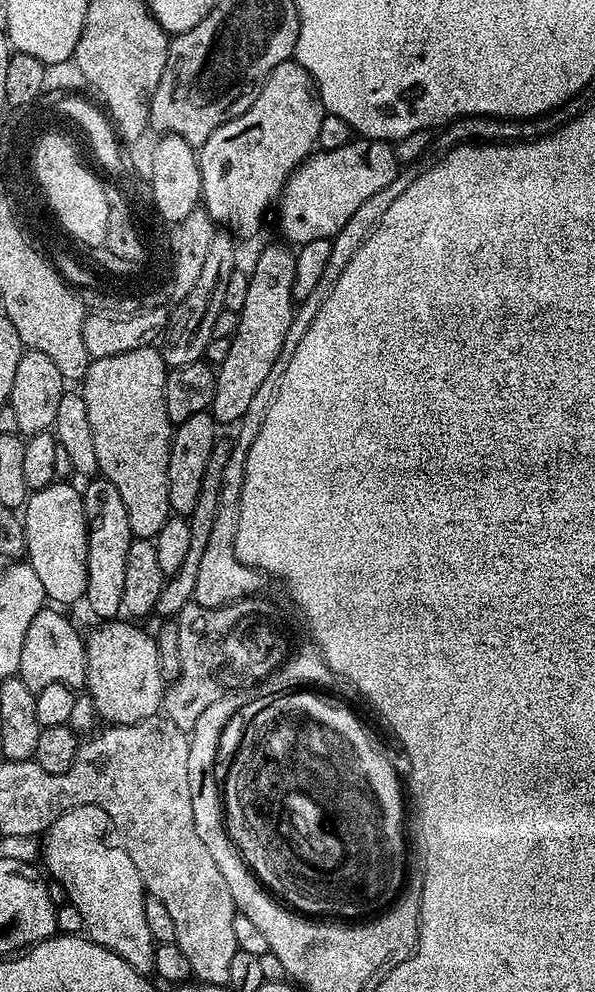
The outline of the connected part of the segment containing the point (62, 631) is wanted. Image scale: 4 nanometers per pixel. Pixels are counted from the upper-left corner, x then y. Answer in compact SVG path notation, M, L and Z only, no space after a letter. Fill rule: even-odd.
M52 606L41 608L38 614L34 614L34 622L30 622L30 630L26 630L26 642L22 642L22 662L18 675L35 693L54 682L66 684L73 690L83 689L86 684L85 637L80 637L79 630L60 612L63 611Z

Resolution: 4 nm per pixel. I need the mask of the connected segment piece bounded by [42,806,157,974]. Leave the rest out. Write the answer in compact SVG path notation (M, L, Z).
M74 806L66 810L57 820L48 827L42 836L42 864L47 875L53 880L62 882L66 886L68 903L72 904L82 914L84 932L89 940L95 944L106 946L118 958L130 962L134 970L148 974L154 966L156 940L150 934L150 925L146 922L146 889L142 878L138 874L138 866L130 862L130 854L119 843L107 840L110 825L106 810L98 806Z

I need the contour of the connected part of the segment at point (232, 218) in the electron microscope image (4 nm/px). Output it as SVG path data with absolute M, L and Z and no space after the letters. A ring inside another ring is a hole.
M291 59L274 66L254 98L250 110L239 112L237 116L218 126L218 130L214 130L214 134L210 134L210 138L199 145L198 159L202 178L200 199L209 218L237 237L254 235L259 230L268 207L271 204L273 207L279 201L284 183L292 176L292 171L307 160L317 147L316 140L324 115L324 104L316 92L316 86L301 64Z

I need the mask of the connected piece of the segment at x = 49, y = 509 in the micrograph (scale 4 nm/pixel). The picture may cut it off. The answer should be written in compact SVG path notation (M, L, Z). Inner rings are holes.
M53 482L45 488L35 489L22 509L27 563L42 581L45 597L56 606L83 601L86 590L88 523L84 497L79 487L68 483L72 482Z

